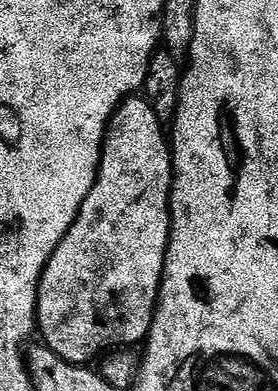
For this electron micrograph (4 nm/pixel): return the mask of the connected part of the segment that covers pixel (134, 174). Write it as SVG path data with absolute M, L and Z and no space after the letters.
M130 98L115 109L109 125L105 127L105 140L101 144L101 165L97 167L95 186L91 186L91 194L87 194L71 230L67 230L59 246L49 255L49 261L41 275L41 282L37 286L37 328L39 336L41 332L40 339L48 348L55 350L59 358L72 364L88 365L93 362L89 360L96 361L106 350L113 350L118 346L140 345L148 337L149 328L153 325L153 313L157 311L157 297L161 290L161 275L165 272L165 255L169 245L169 195L173 189L173 153L166 129L164 132L161 128L164 128L163 121L144 98Z

